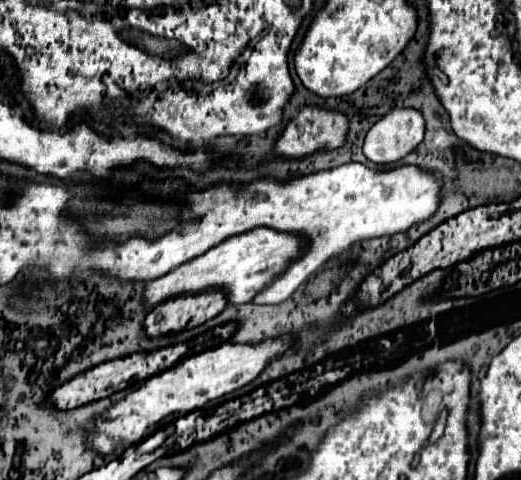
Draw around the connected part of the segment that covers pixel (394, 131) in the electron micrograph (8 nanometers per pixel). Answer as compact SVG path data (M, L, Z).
M392 110L368 130L362 152L374 164L392 164L408 156L422 138L424 118L418 110Z

